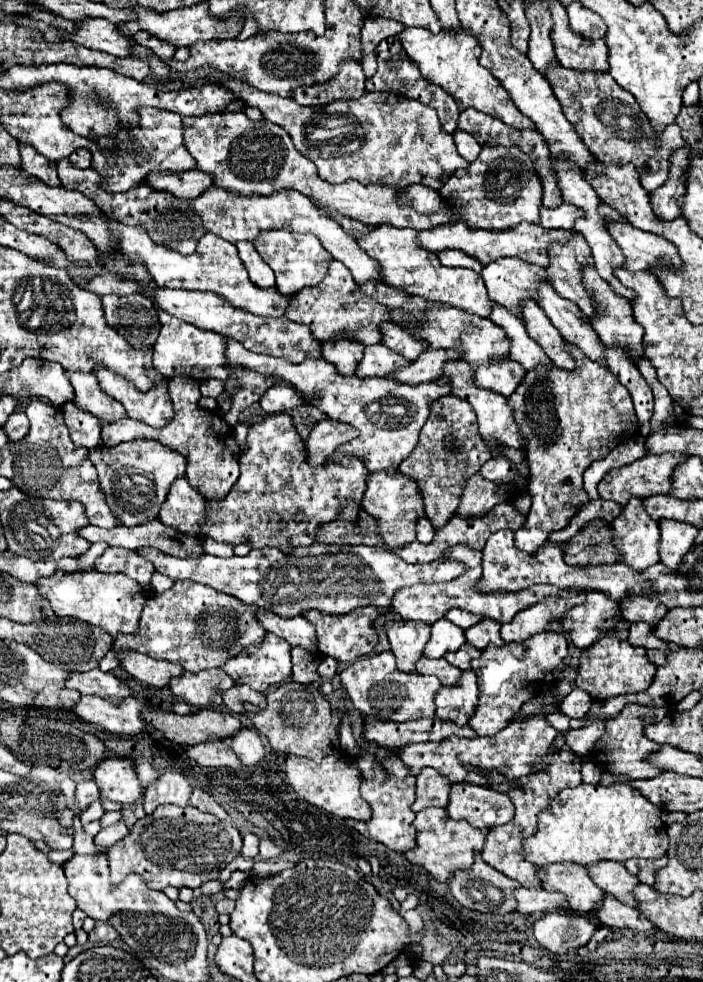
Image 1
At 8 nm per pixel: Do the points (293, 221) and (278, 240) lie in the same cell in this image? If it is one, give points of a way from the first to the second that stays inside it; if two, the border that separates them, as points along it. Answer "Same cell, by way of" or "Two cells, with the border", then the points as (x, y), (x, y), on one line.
Two cells, with the border (253, 242), (261, 232), (269, 232), (269, 230), (274, 229), (288, 230), (294, 233), (312, 233), (322, 242), (322, 245), (331, 253), (335, 260)

